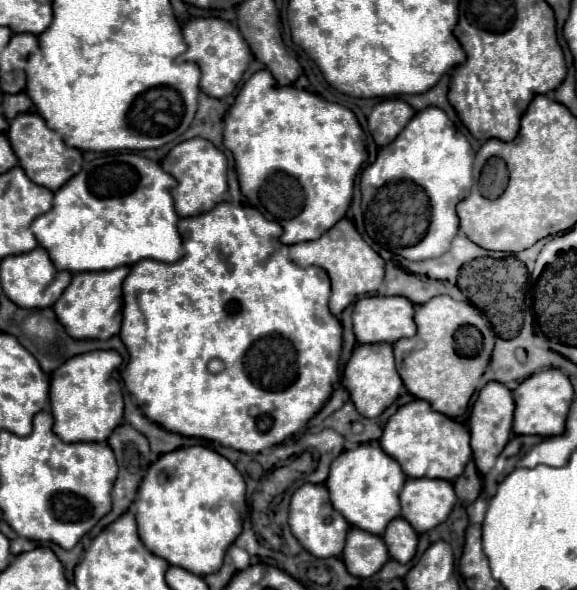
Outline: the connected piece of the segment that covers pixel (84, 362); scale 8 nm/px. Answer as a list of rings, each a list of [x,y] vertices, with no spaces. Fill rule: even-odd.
[[[94,350],[66,360],[50,380],[50,406],[54,432],[64,442],[106,442],[110,432],[122,422],[124,400],[120,386],[122,356],[116,350]]]

